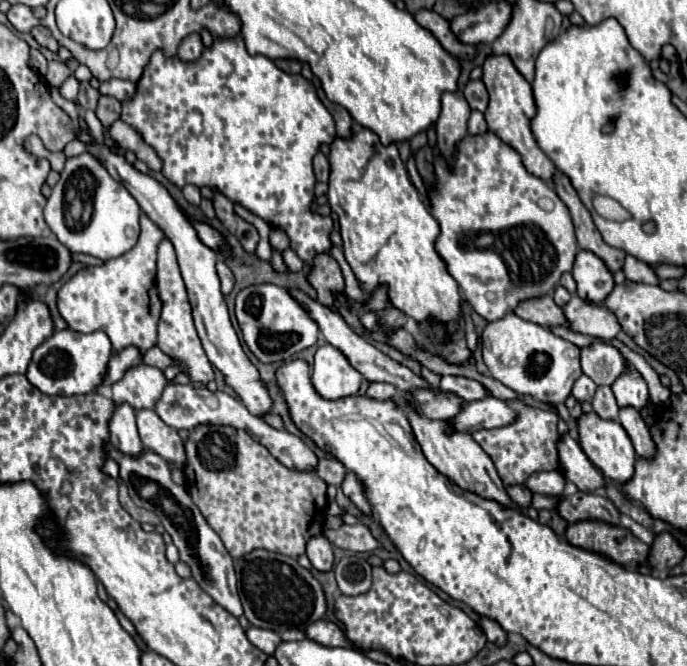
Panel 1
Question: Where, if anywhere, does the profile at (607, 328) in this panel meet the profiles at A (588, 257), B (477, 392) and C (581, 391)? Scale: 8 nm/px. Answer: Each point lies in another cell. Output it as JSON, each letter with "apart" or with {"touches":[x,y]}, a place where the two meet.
{"A":{"touches":[588,300]},"B":"apart","C":"apart"}

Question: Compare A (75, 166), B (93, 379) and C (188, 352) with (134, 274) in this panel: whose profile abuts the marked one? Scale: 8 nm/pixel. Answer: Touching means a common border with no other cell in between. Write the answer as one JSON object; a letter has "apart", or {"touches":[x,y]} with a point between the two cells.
{"A":{"touches":[133,245]},"B":{"touches":[92,332]},"C":{"touches":[158,290]}}

